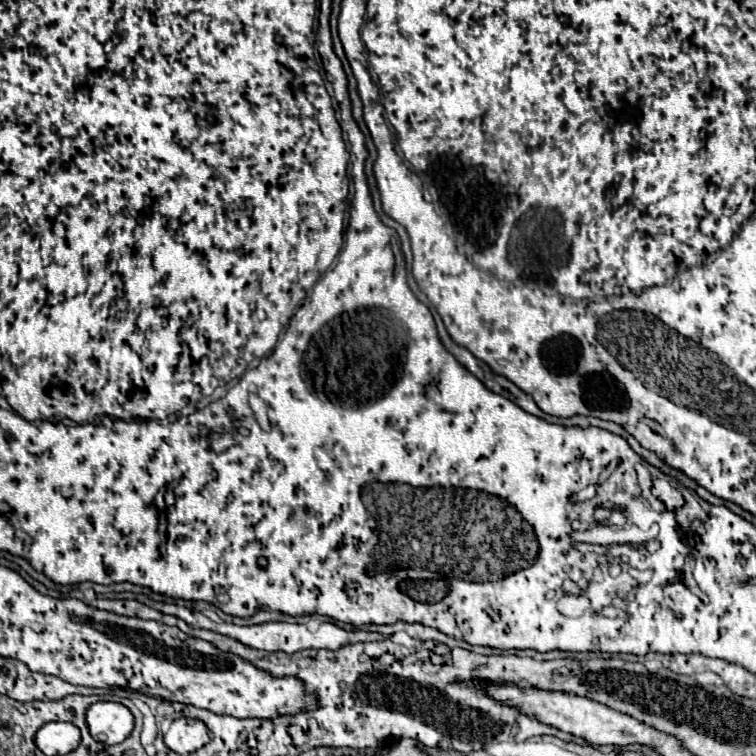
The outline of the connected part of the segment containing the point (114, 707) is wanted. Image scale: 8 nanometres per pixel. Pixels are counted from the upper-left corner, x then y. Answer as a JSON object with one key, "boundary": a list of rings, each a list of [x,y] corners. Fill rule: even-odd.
{"boundary":[[[100,701],[88,709],[86,715],[90,735],[106,745],[122,743],[134,729],[134,715],[122,703]]]}

